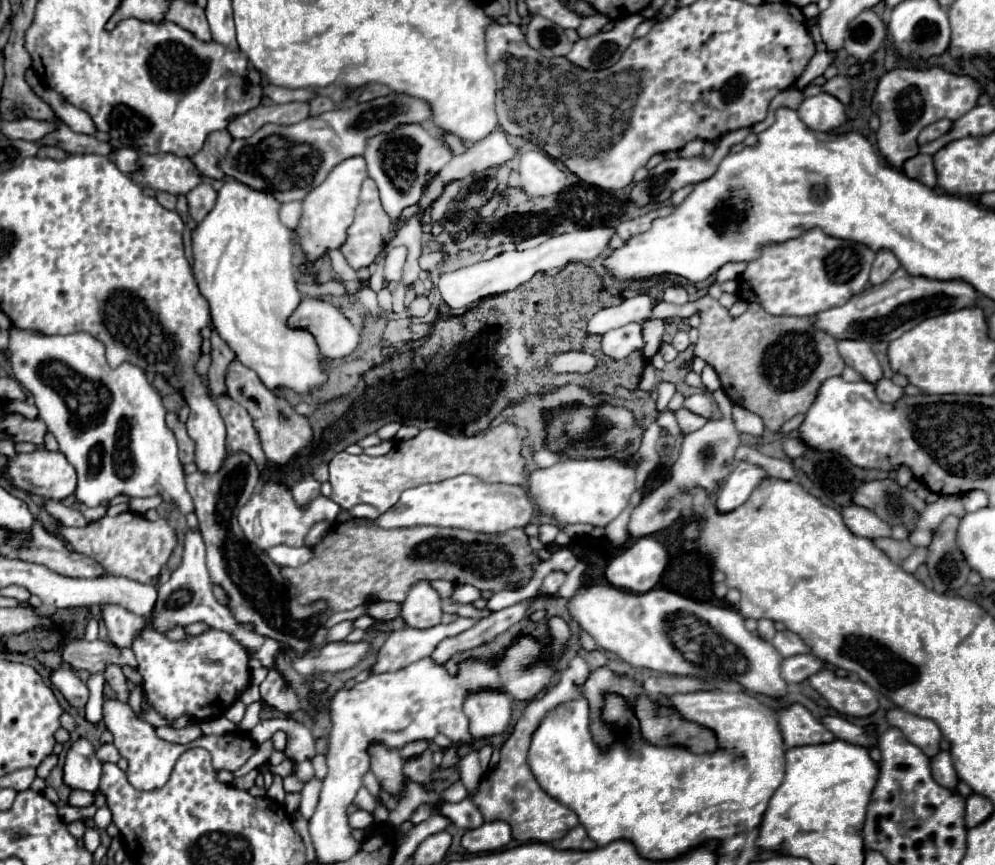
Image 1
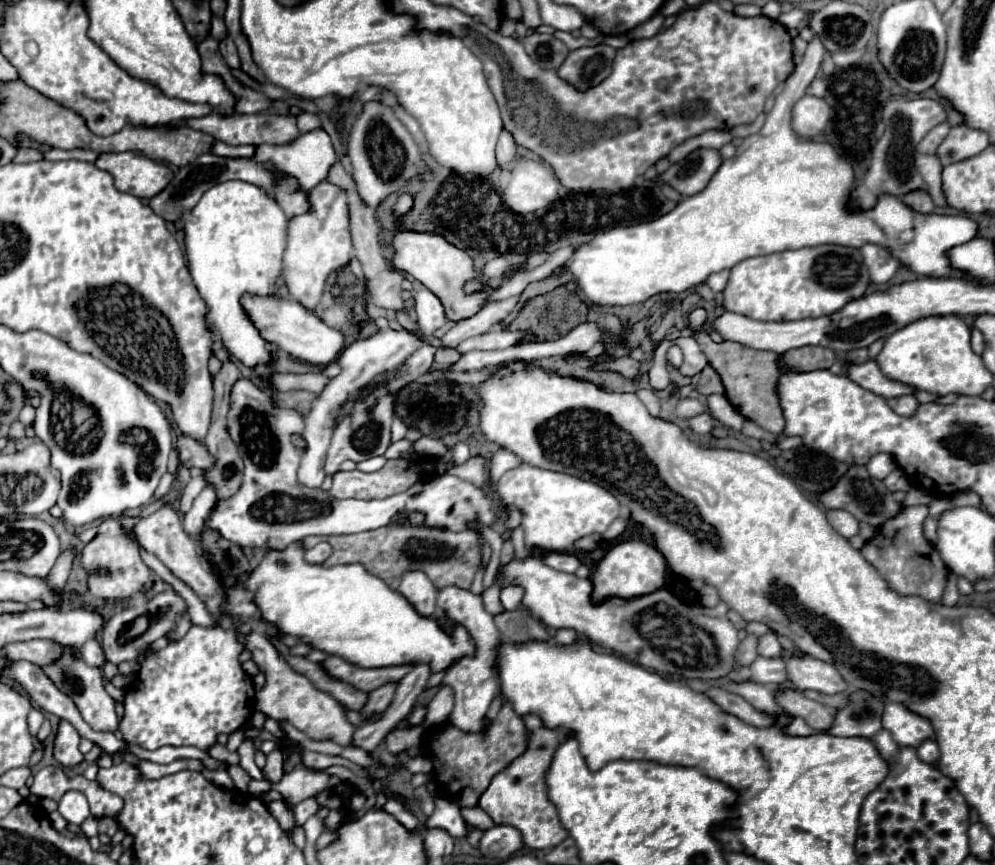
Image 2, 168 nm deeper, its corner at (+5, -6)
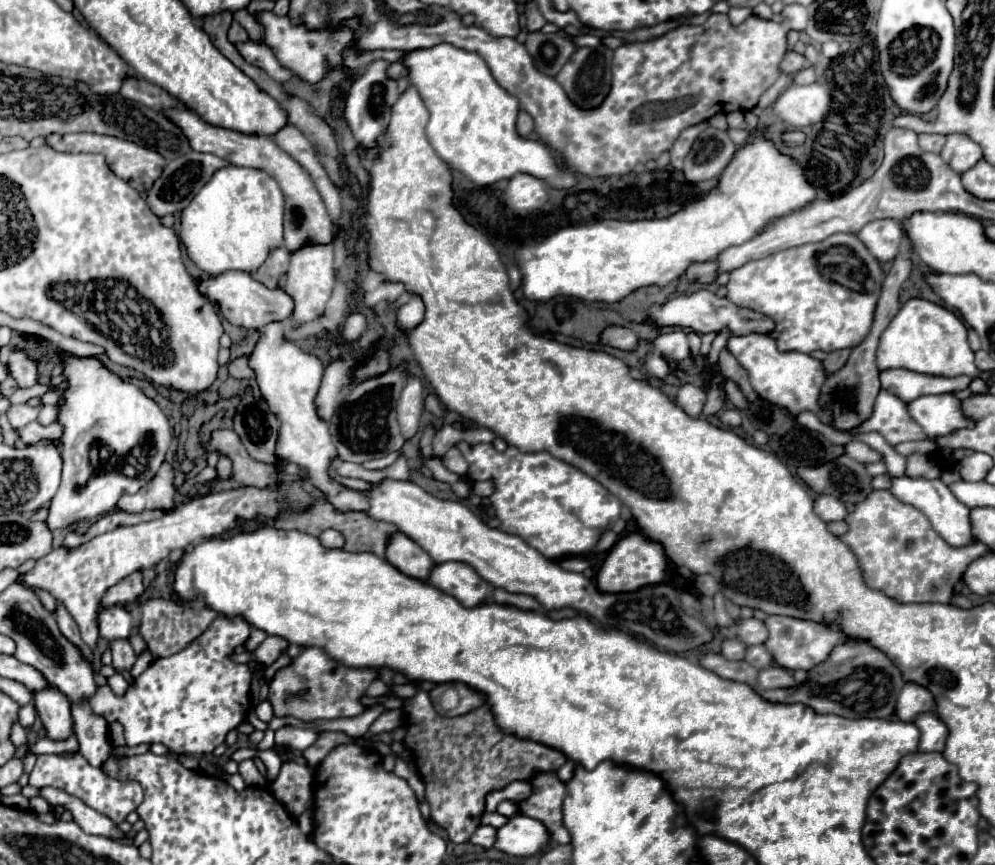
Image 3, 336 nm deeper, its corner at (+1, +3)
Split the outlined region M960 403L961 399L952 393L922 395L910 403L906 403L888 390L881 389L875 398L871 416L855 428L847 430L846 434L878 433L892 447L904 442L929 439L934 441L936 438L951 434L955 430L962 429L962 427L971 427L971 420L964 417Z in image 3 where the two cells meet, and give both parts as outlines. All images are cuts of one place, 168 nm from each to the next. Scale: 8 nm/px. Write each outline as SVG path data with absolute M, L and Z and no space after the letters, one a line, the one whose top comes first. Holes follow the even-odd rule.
M884 389L879 390L875 398L871 416L846 431L847 435L861 433L878 433L892 447L904 442L929 440L922 426L910 416L907 403Z
M949 394L922 395L907 403L907 409L914 421L922 426L929 439L951 434L962 427L971 427L971 420L964 417L961 399Z

